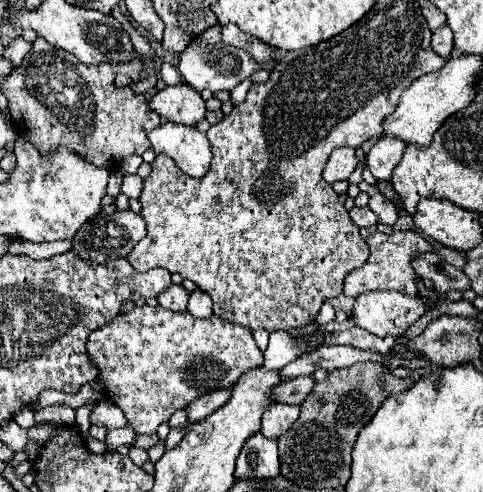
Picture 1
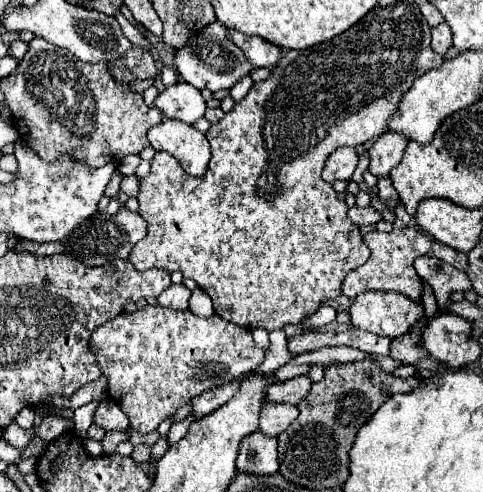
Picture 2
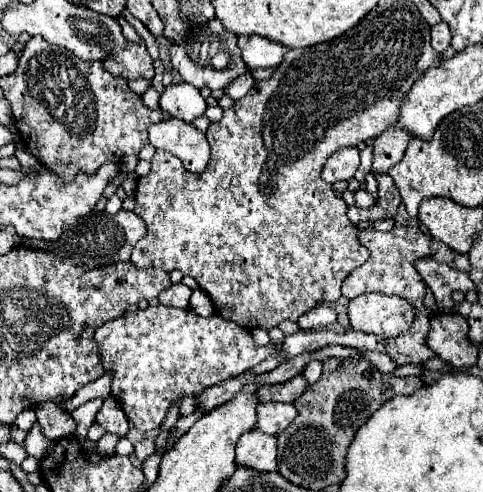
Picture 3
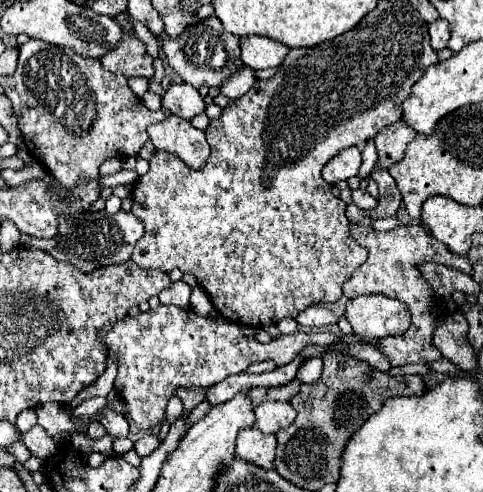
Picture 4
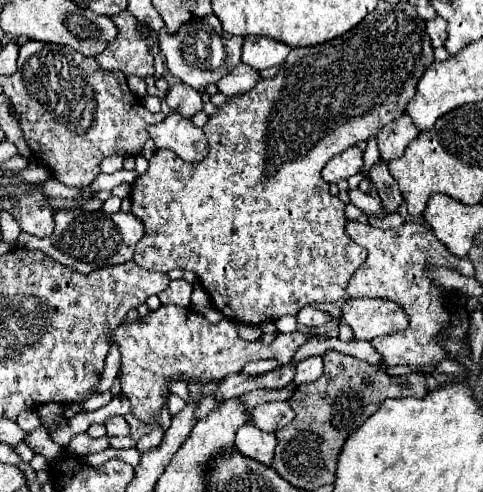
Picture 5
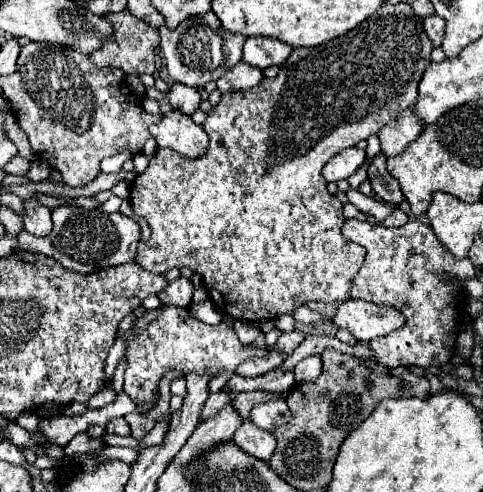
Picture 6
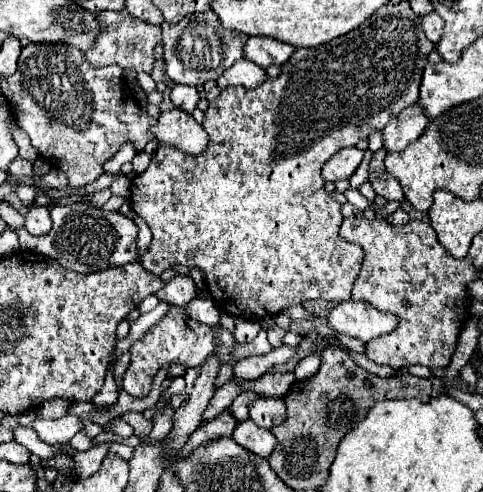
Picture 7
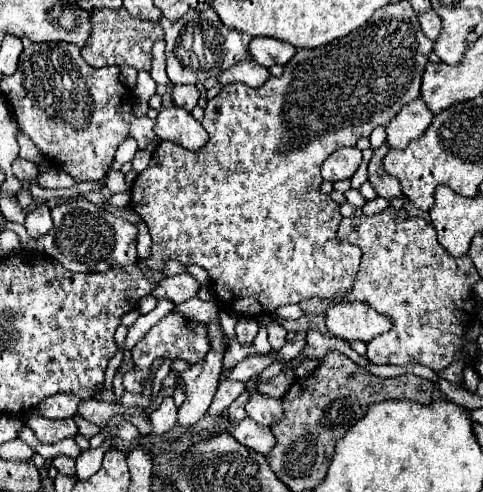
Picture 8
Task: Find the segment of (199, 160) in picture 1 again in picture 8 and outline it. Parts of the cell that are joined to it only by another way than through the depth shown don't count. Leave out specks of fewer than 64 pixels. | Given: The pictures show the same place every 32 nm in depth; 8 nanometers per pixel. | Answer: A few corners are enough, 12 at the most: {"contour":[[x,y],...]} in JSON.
{"contour":[[180,106],[160,110],[160,140],[198,150],[208,142],[202,124]]}

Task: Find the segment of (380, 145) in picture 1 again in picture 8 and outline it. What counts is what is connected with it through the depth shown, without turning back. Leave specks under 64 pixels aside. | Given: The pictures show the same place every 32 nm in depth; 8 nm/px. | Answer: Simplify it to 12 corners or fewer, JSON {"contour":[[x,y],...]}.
{"contour":[[422,96],[386,126],[390,148],[424,134],[432,124]]}

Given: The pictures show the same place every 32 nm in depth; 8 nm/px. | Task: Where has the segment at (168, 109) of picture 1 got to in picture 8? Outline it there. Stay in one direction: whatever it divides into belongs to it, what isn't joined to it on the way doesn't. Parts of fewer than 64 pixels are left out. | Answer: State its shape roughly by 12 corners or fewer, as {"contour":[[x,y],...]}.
{"contour":[[174,86],[174,104],[192,110],[198,104],[196,86]]}

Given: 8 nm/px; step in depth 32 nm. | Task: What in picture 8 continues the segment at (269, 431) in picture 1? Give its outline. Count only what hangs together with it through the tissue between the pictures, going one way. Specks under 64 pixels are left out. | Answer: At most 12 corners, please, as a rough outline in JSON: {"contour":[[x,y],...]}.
{"contour":[[254,392],[246,414],[262,426],[282,418],[280,400]]}

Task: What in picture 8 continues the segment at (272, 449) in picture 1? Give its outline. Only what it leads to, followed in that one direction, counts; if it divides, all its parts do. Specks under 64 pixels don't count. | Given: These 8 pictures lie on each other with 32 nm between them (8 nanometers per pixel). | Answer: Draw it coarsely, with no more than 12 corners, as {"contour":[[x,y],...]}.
{"contour":[[244,418],[232,428],[240,444],[258,454],[276,442],[268,426]]}

